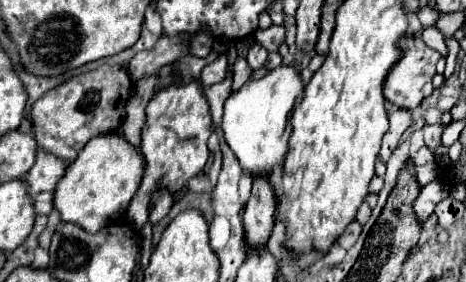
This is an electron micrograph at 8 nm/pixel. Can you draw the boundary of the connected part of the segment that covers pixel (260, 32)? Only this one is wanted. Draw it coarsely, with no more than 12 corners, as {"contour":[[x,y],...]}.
{"contour":[[271,25],[255,31],[255,41],[277,51],[285,41],[285,27]]}

